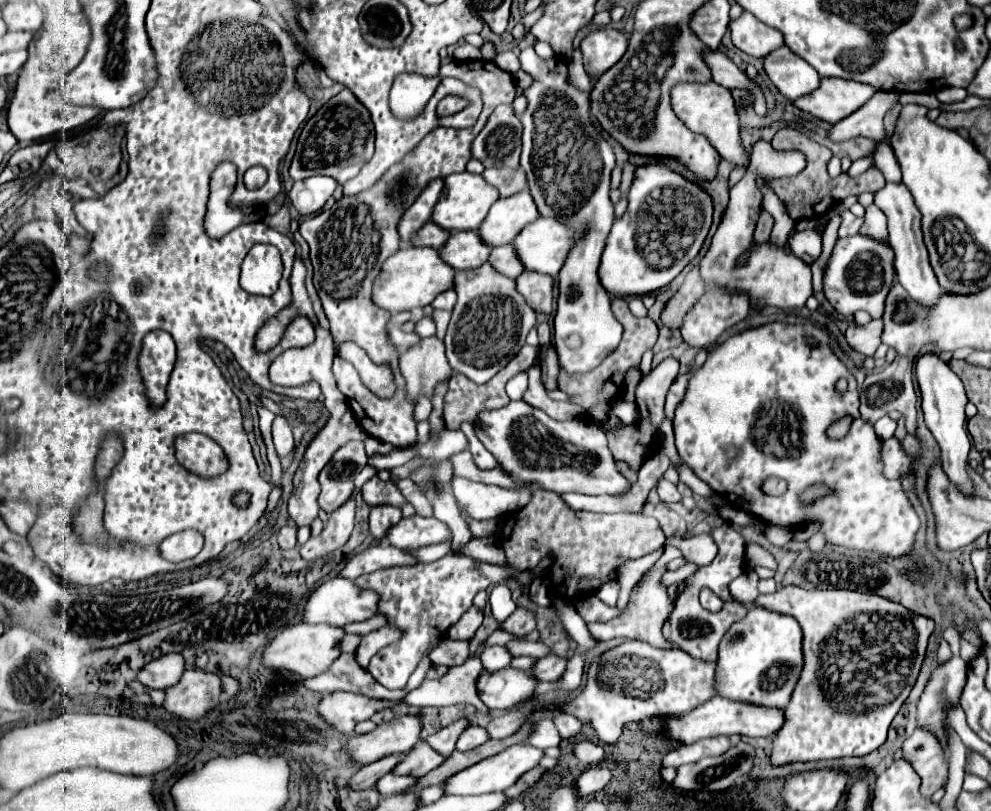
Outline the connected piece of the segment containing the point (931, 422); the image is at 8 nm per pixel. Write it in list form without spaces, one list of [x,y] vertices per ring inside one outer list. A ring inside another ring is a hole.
[[[924,355],[916,361],[916,377],[922,391],[922,411],[926,427],[932,431],[942,449],[942,469],[952,483],[956,483],[964,493],[970,493],[972,481],[968,479],[968,451],[972,445],[964,429],[964,419],[966,419],[964,407],[968,403],[964,385],[958,379],[958,375],[948,367],[948,363],[944,363],[934,355]]]

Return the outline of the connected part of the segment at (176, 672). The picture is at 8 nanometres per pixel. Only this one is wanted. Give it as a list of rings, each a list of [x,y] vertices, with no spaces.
[[[168,653],[144,665],[138,673],[138,681],[148,689],[168,689],[180,681],[184,673],[184,657],[180,653]]]

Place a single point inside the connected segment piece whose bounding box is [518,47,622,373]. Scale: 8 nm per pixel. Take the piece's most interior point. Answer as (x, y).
(568, 162)

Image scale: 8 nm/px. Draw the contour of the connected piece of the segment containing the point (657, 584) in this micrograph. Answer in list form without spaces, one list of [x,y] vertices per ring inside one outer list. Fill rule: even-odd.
[[[666,547],[664,555],[642,575],[642,581],[632,587],[632,593],[630,593],[630,599],[628,599],[628,605],[624,607],[624,611],[616,619],[610,619],[606,623],[588,623],[586,627],[588,627],[590,635],[594,639],[598,639],[598,641],[614,639],[614,637],[624,637],[624,639],[646,641],[646,643],[650,643],[654,647],[660,647],[660,649],[676,649],[676,645],[672,645],[670,641],[666,641],[662,637],[662,625],[668,619],[668,615],[672,613],[674,603],[670,601],[668,591],[666,591],[666,587],[660,581],[664,571],[666,571],[668,561],[674,559],[674,557],[680,557],[680,551],[676,551],[674,547]]]

